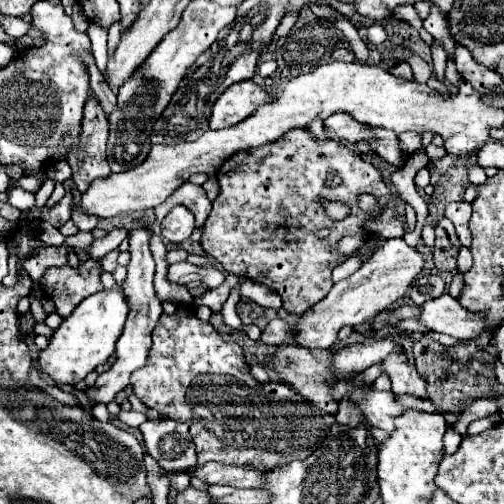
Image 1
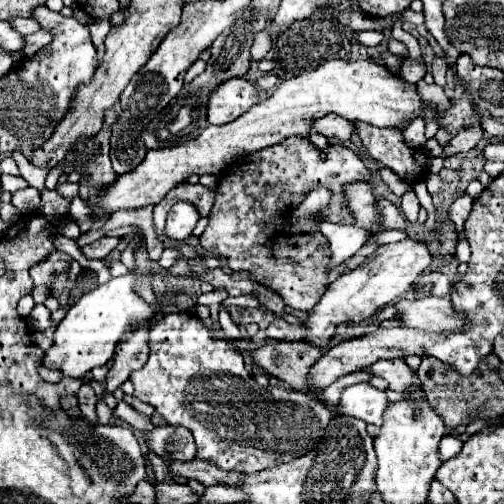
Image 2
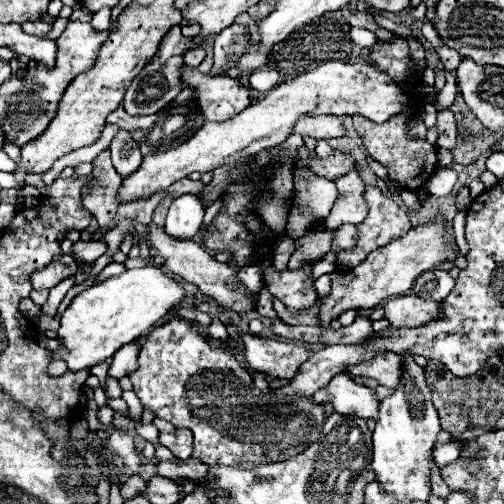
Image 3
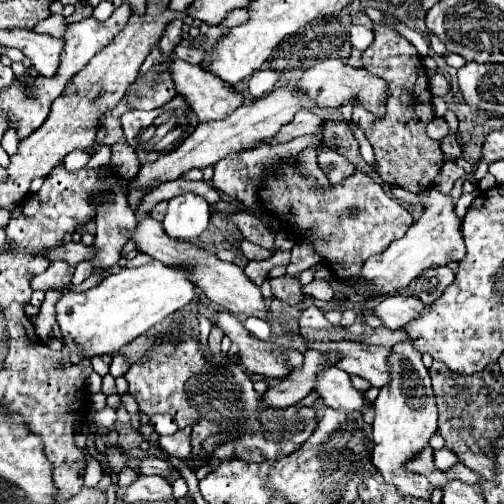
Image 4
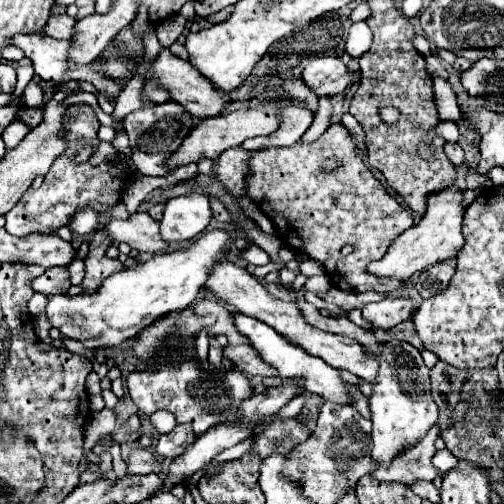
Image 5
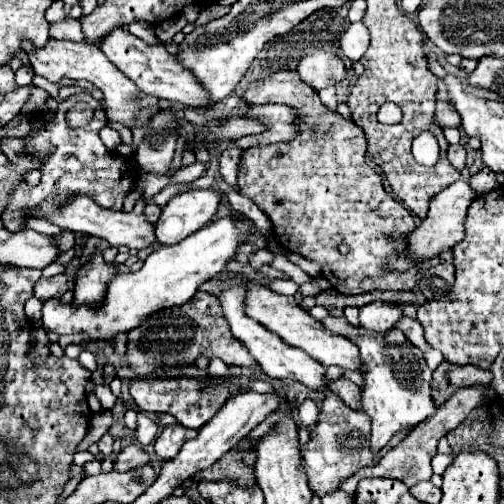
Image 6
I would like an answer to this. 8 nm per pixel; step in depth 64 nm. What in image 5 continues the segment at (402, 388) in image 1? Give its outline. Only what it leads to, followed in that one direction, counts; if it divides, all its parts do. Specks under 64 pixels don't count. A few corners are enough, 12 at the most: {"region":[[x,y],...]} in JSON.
{"region":[[232,262],[208,288],[236,312],[266,322],[332,368],[370,384],[376,356],[360,342],[308,326],[294,302]]}

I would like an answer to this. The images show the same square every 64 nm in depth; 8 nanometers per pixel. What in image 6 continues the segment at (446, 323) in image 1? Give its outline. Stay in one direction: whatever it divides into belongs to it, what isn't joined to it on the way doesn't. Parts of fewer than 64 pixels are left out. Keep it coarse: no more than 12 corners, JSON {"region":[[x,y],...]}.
{"region":[[398,302],[360,308],[360,326],[386,332],[402,318]]}

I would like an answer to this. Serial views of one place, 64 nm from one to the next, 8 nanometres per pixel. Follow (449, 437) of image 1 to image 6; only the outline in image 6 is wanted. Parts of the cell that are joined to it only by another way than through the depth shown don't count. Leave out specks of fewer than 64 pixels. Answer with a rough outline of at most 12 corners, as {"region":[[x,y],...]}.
{"region":[[436,454],[432,458],[434,474],[444,474],[454,454]]}

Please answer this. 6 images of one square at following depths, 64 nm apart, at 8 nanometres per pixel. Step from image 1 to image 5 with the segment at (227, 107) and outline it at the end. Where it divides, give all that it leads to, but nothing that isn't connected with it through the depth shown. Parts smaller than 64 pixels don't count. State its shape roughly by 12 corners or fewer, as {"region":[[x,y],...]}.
{"region":[[164,48],[148,70],[196,118],[222,114],[220,96],[192,64]]}

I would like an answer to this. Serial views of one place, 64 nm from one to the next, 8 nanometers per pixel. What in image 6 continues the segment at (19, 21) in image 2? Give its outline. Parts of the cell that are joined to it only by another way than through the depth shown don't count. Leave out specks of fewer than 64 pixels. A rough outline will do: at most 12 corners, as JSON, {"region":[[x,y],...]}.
{"region":[[80,20],[50,24],[50,38],[84,42]]}

